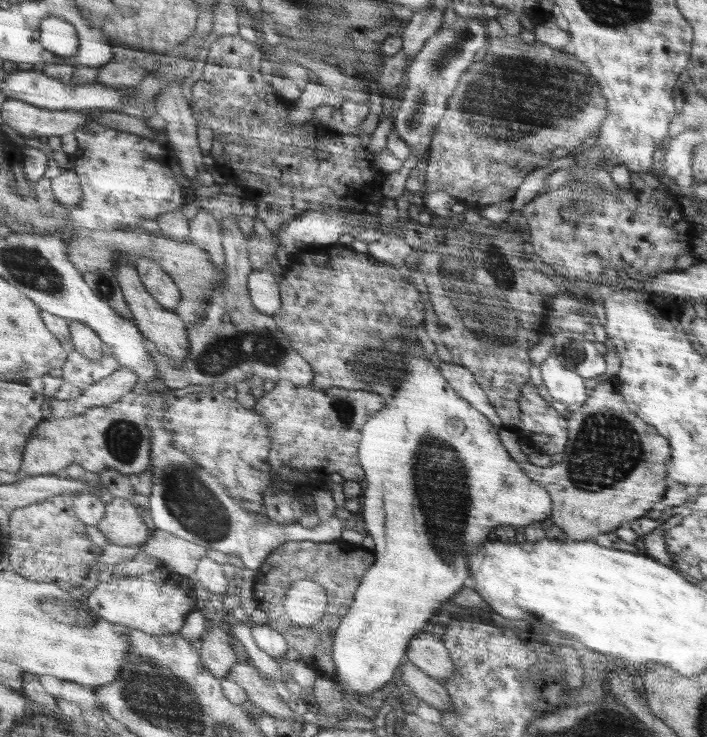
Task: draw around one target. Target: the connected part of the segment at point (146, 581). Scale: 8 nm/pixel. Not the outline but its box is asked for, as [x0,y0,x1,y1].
[85,566,198,636]

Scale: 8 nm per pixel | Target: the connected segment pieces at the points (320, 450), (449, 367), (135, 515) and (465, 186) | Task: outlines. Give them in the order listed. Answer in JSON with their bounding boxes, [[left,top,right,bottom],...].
[[252,380,386,488],[441,361,503,427],[98,497,154,546],[425,17,607,211]]

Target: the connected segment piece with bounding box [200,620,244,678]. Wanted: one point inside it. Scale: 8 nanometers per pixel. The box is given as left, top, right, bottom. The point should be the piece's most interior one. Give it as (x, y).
(216, 646)

